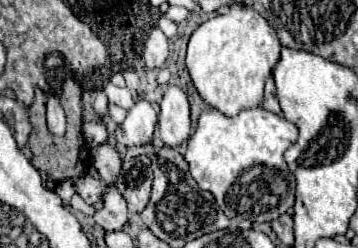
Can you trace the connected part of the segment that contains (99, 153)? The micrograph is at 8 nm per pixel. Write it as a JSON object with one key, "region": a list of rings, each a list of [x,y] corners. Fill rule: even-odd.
{"region":[[[104,143],[104,145],[94,147],[90,157],[92,157],[92,165],[100,173],[100,181],[104,183],[104,187],[114,185],[118,179],[118,173],[120,173],[118,149],[112,143]]]}

